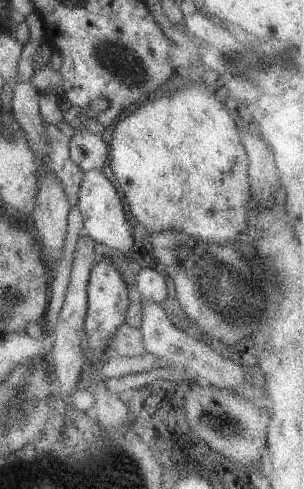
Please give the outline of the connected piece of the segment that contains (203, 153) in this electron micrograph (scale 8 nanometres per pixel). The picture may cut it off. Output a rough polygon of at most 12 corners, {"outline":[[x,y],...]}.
{"outline":[[201,79],[115,123],[148,234],[231,243],[250,220],[234,107]]}

